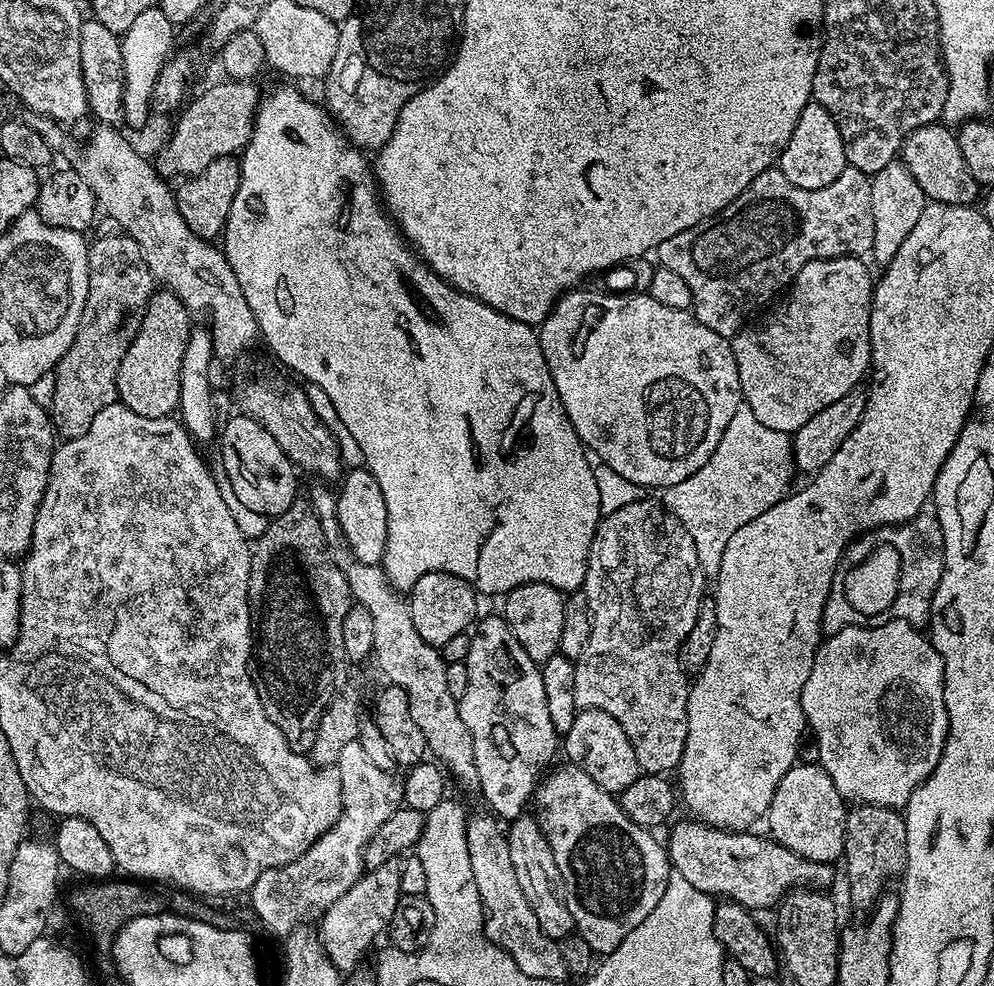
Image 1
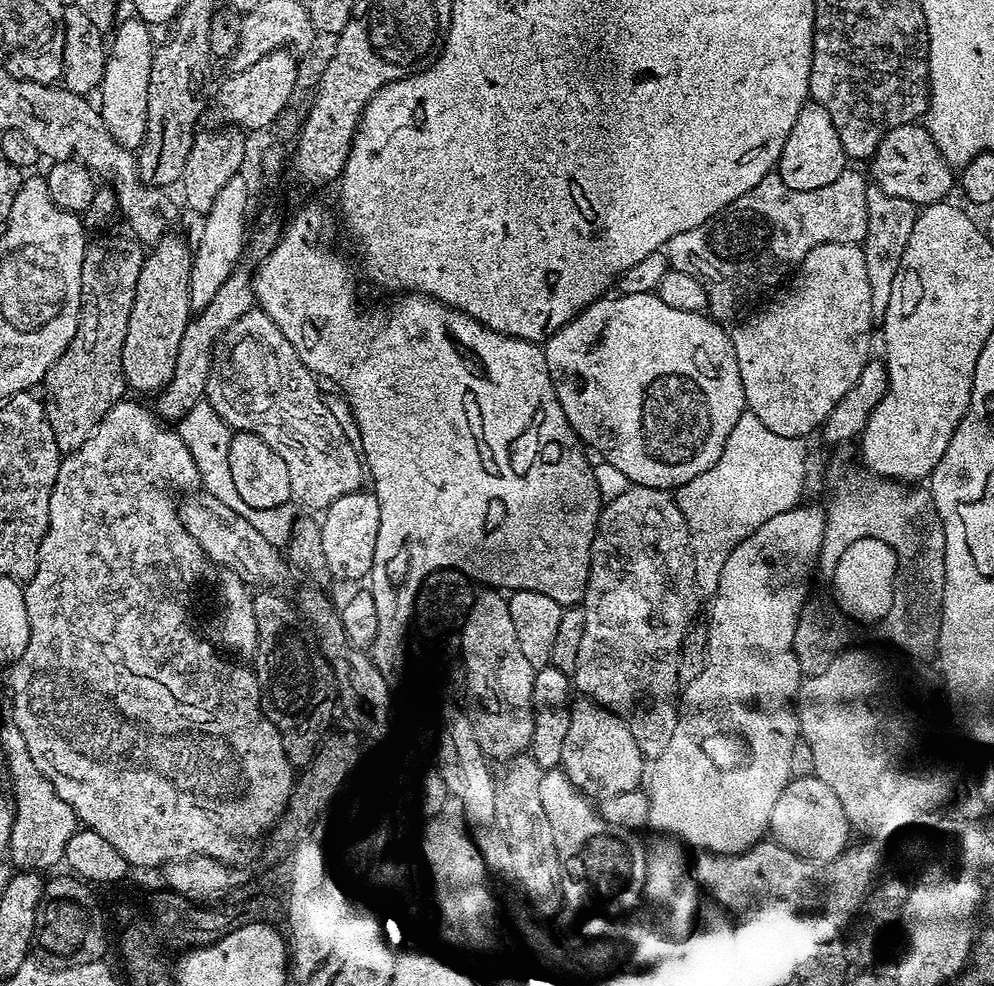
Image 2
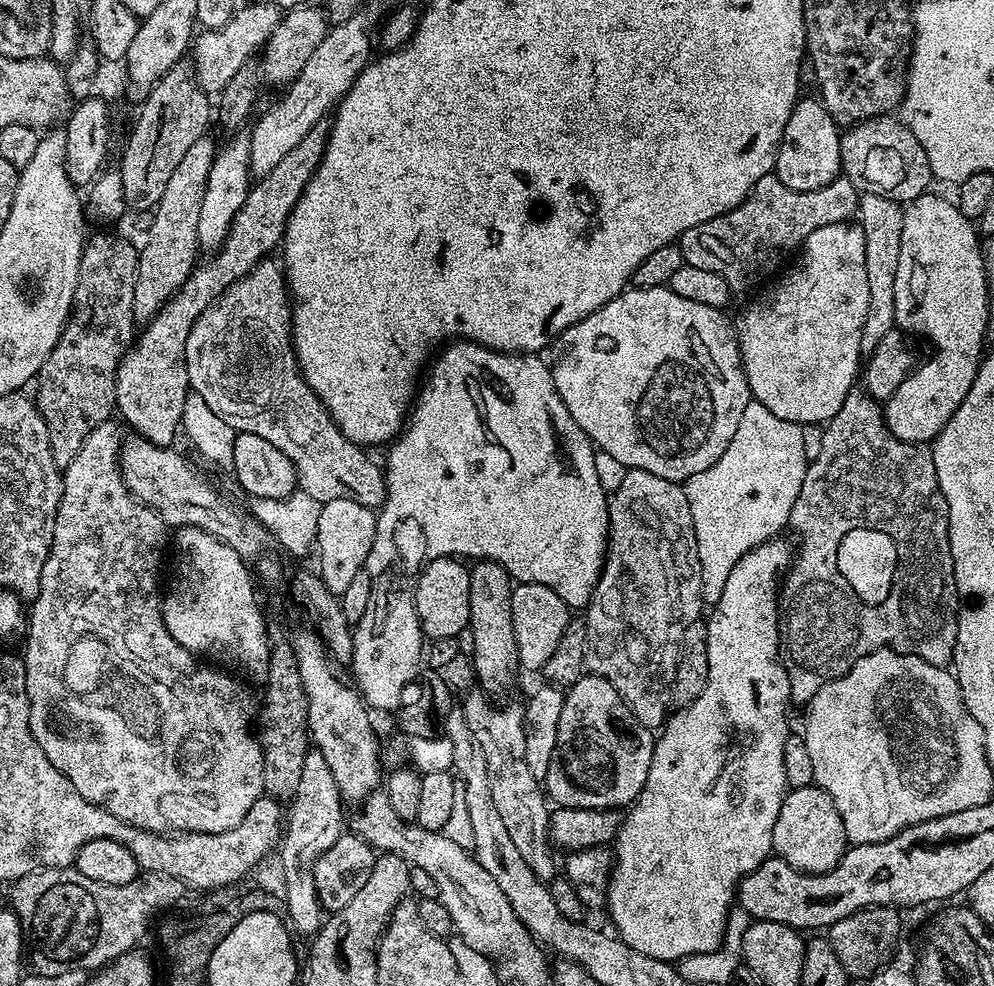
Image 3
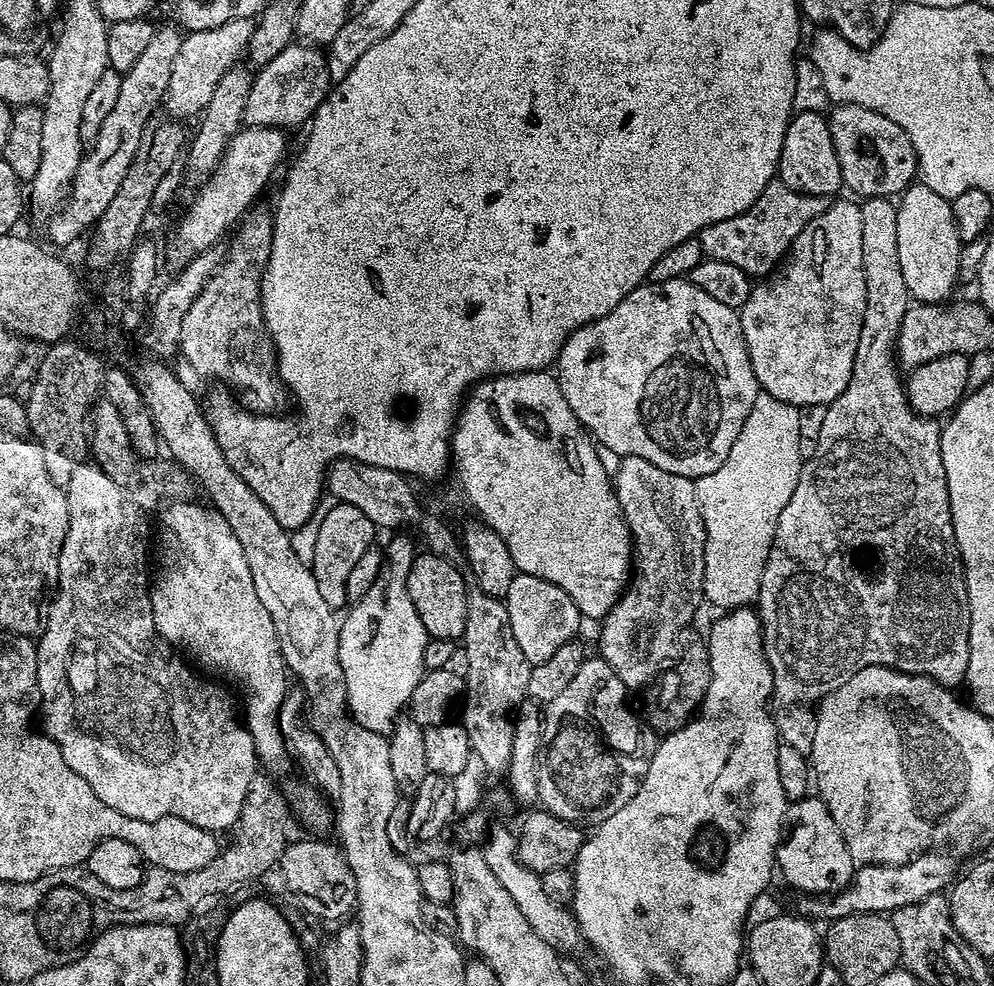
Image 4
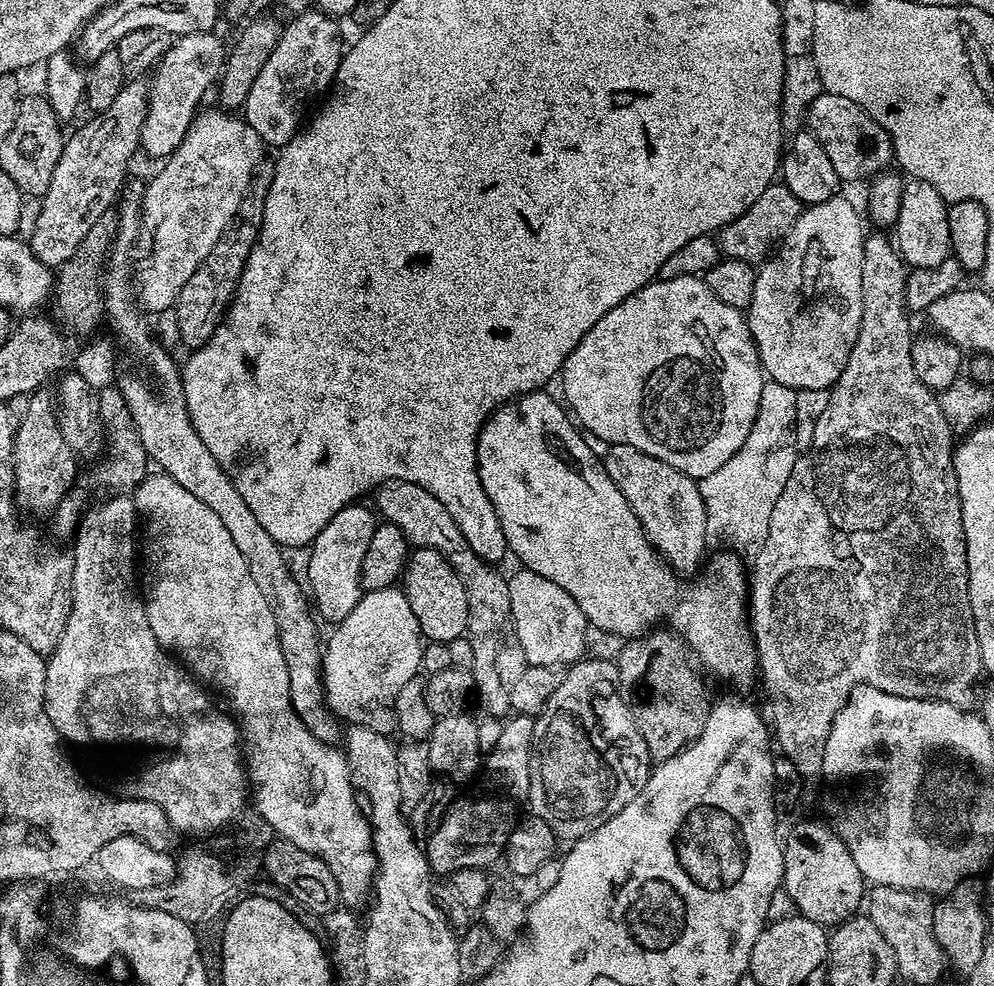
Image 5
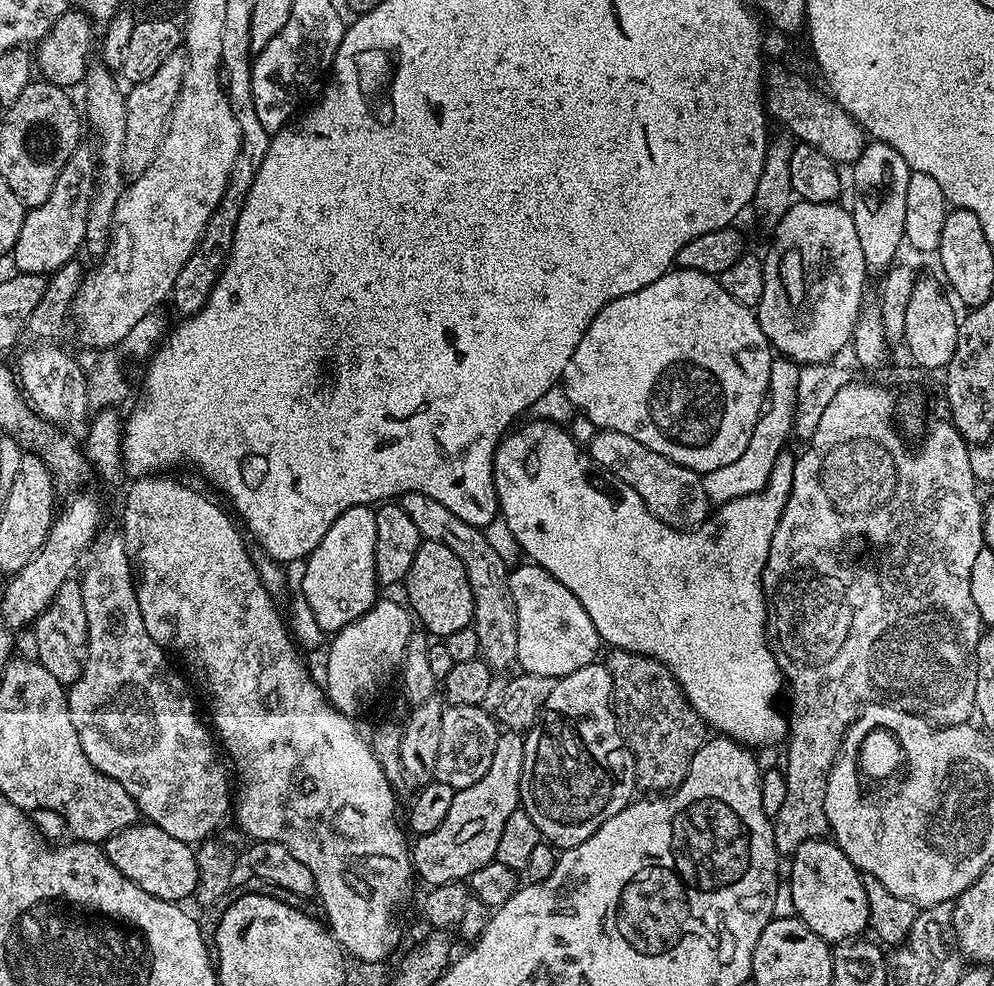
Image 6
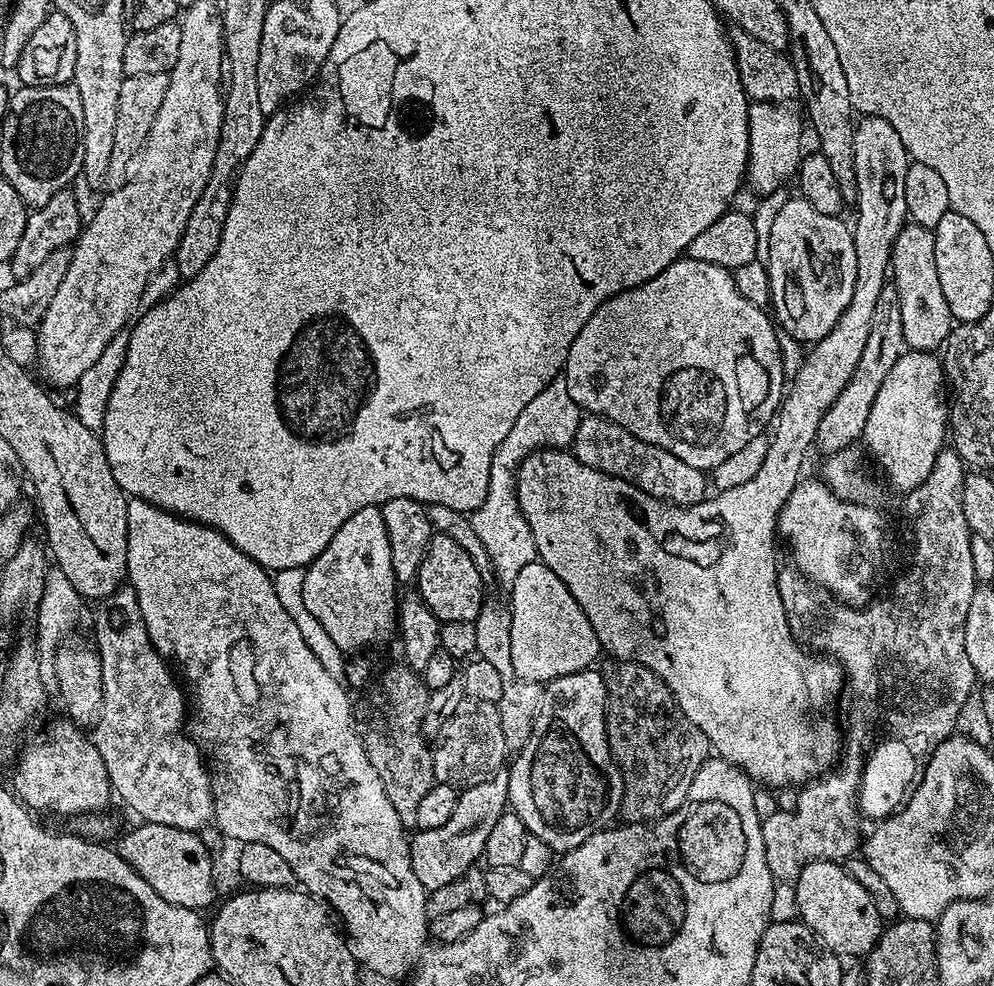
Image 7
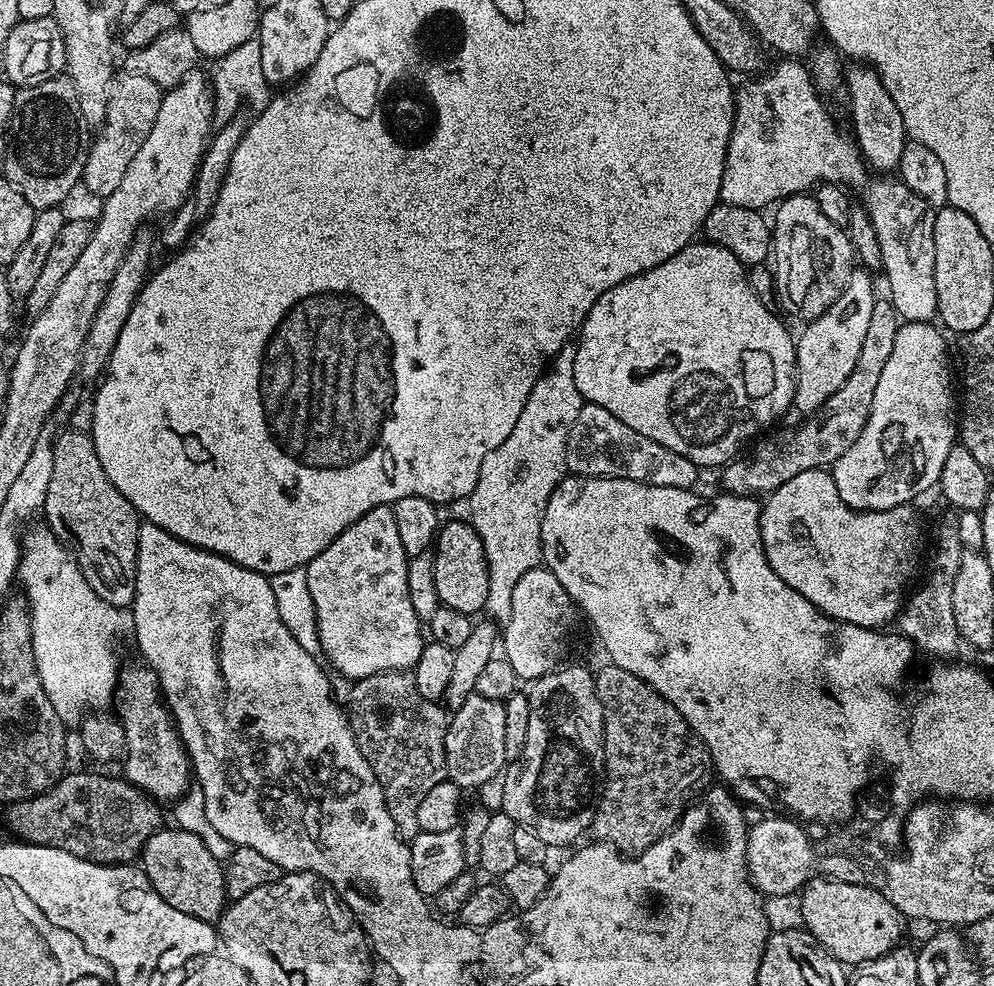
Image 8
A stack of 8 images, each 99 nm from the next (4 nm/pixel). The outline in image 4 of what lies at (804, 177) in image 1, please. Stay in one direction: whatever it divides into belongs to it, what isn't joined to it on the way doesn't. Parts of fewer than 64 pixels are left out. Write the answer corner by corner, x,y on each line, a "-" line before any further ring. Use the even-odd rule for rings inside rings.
797,112
788,121
786,134
782,138
778,180
790,190
807,196
832,198
837,195
836,191
841,191
844,179
838,166
838,154
834,154
834,138
830,138
827,115

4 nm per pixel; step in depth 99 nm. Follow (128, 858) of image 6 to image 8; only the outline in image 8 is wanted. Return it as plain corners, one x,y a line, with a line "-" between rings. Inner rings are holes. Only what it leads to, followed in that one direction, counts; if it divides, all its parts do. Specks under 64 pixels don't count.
179,826
171,827
161,827
149,838
144,851
140,853
138,860
144,877
150,886
154,886
162,902
170,902
174,910
182,910
182,914
190,914
190,918
219,921
229,899
228,887
224,885
225,865
210,854
210,850
206,850
206,842
202,842
198,834

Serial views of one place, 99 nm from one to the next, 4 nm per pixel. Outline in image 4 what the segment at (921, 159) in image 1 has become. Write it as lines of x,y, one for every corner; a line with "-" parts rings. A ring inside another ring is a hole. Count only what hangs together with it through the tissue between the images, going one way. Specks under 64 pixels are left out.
837,104
831,109
828,125
830,138
834,138
834,154
838,154
845,189
857,192
860,198
892,198
917,179
914,146
898,122
890,122
890,118
857,104

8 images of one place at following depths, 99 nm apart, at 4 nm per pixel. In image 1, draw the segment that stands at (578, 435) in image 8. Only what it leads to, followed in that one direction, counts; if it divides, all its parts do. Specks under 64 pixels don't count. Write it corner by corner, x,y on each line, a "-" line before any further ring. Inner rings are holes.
641,498
622,506
622,510
614,510
607,513
596,527
594,538
590,542
590,554
586,566
586,578
584,579
583,592
586,594
586,602
590,606
592,625
590,626
590,638
586,642
586,650
582,650
580,657
574,661
574,702
577,709
593,708
610,714
610,718
618,718
622,730
626,730
626,738
630,738
630,746
634,746
634,758
638,758
638,766
644,774
668,774
679,769
680,759
684,753
686,744
686,730
688,719
686,718
686,706
688,705
689,677
684,667
680,664
680,647
690,634
694,622
698,618
701,600
705,599
704,583
706,577
702,566
698,562
698,550
694,546
694,538
678,522
678,518
668,511
663,503
655,504
652,500

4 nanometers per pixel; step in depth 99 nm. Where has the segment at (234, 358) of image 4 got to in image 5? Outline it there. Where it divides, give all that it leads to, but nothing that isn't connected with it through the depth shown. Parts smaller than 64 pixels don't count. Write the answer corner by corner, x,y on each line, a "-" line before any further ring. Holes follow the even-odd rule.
275,159
261,160
246,190
246,198
242,198
242,206
238,206
236,219
230,222
222,238
214,242
214,250
206,254
206,262
202,262
202,266
194,270
190,282
186,282
186,286
182,286
182,294
178,294
174,307
178,316
179,333
182,334
185,346
190,350
200,348
215,334
216,327
228,311
232,295
235,294
238,282
242,278
242,270
250,258
250,250
260,239
260,227
266,210
266,194
270,190
275,169

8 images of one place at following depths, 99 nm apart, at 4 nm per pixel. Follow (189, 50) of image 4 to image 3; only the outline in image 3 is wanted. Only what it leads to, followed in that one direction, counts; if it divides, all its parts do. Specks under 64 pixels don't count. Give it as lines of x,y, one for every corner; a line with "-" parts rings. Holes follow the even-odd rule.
266,2
248,4
245,8
244,5
237,7
226,26
201,31
190,49
190,60
200,87
209,94
221,92
226,82
230,82
230,78
234,78
234,74
238,74
238,70
242,70
242,66
267,44
270,34
274,34
278,26
281,15
281,9

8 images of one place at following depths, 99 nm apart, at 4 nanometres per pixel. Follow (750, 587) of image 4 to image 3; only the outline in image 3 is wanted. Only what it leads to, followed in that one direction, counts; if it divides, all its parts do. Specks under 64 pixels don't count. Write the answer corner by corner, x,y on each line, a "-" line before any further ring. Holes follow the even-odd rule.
751,400
738,422
738,430
734,430
734,438
730,438
730,446
722,450
722,458
718,458
714,466
702,470
702,474
694,474
683,481
686,502
690,502
690,518
694,522
698,562
702,570
700,599
705,605
715,606
718,598
722,598
722,586
726,586
730,570
734,570
736,563
751,548
779,537
783,533
780,531
789,527
790,510
794,510
794,498
798,498
798,490
802,490
810,463
810,448
808,452
804,445
804,432
801,425
786,422
778,418
778,414
770,414
762,402

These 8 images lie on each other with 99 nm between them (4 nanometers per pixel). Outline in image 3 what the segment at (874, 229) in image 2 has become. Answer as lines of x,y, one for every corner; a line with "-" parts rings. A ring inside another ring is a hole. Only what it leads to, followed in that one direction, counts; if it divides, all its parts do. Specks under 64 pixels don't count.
869,192
863,193
860,197
858,205
858,223
864,237
866,238
866,283
870,286
870,306
866,310
866,322
862,326
862,346
860,347
861,353
867,354
874,350
874,346
878,346
878,342
882,342
882,338
886,338
886,334
893,331
896,322
896,307
894,306
894,274
898,274
898,254
902,250
902,218
904,217
904,208
895,200
891,200
889,196
882,194
870,194

